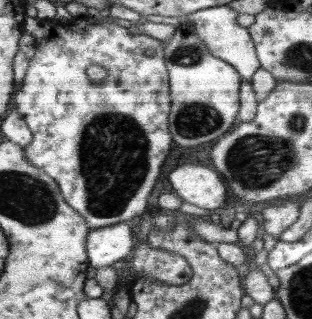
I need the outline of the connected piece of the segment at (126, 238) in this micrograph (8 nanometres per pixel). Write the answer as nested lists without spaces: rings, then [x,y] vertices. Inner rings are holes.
[[[126,221],[118,224],[90,229],[86,235],[85,250],[91,267],[110,266],[114,262],[129,258],[136,246],[132,227],[140,221]]]

